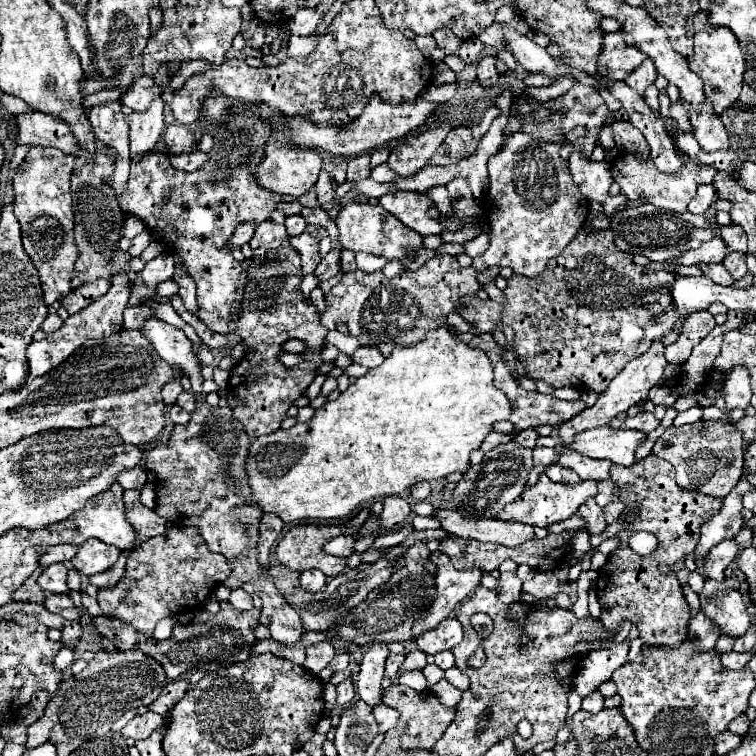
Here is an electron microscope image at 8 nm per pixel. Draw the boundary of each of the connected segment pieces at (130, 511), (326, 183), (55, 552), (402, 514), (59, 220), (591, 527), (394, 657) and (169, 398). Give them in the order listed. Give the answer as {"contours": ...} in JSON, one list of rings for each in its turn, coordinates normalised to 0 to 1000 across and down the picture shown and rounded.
{"contours":[[[[164,648],[164,667],[167,667],[167,680],[172,693],[180,698],[180,709],[183,709],[183,720],[217,706],[225,698],[225,690],[214,683],[209,683],[204,675],[188,669],[185,664],[185,648]]],[[[426,225],[423,235],[421,235],[421,241],[415,243],[414,249],[398,261],[389,262],[389,265],[394,265],[402,274],[418,275],[425,274],[426,270],[439,267],[442,259],[444,259],[444,254],[442,254],[439,235],[437,235],[437,230],[431,225]]],[[[77,720],[77,722],[66,725],[61,730],[61,735],[56,735],[53,746],[66,749],[71,743],[93,743],[103,733],[103,728],[106,728],[106,722],[98,722],[98,720]]],[[[513,656],[505,661],[508,664],[508,677],[503,680],[503,690],[508,698],[521,701],[526,698],[542,680],[542,669],[537,661],[529,656]]],[[[42,193],[19,233],[19,286],[29,299],[32,331],[53,360],[58,399],[63,405],[93,389],[95,354],[103,341],[103,331],[98,328],[98,283],[93,262],[98,212],[98,204],[85,204],[74,196]]],[[[783,659],[778,664],[772,664],[770,672],[765,672],[765,677],[778,690],[778,706],[791,706],[791,704],[796,704],[802,698],[796,672]]],[[[516,864],[509,877],[509,894],[519,897],[520,905],[525,905],[528,882],[536,873],[536,866]]],[[[228,484],[228,489],[230,489],[230,500],[225,505],[220,505],[220,511],[214,513],[214,524],[217,524],[217,532],[220,534],[230,534],[233,532],[233,524],[241,519],[241,508],[238,508],[241,492],[233,484]]]]}

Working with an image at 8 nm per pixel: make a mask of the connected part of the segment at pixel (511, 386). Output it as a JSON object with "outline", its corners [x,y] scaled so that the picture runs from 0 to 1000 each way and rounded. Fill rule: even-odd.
{"outline":[[[632,442],[622,450],[619,455],[622,460],[635,460],[643,466],[643,471],[648,474],[651,479],[651,487],[653,487],[653,511],[656,513],[664,513],[664,519],[672,524],[675,534],[677,534],[677,548],[672,556],[664,556],[664,558],[656,558],[651,563],[653,571],[664,571],[664,574],[675,574],[675,571],[688,571],[693,566],[709,566],[714,561],[728,561],[728,563],[735,563],[741,558],[749,558],[754,556],[757,550],[762,550],[765,545],[770,545],[775,540],[775,534],[770,529],[741,529],[735,524],[728,524],[728,521],[714,521],[714,519],[698,519],[693,516],[685,503],[672,492],[672,481],[669,476],[664,474],[664,458],[656,455],[656,450],[651,447],[651,442]]]}

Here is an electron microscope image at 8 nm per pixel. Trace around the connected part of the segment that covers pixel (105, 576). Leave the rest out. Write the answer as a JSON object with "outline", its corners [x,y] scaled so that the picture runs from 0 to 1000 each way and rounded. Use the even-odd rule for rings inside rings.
{"outline":[[[169,728],[161,730],[161,735],[156,738],[156,746],[151,746],[151,751],[146,751],[146,757],[135,757],[135,759],[130,759],[130,762],[119,762],[119,765],[116,765],[119,772],[124,772],[130,780],[132,780],[132,778],[151,778],[151,775],[159,770],[161,759],[164,759],[167,733],[169,733]]]}

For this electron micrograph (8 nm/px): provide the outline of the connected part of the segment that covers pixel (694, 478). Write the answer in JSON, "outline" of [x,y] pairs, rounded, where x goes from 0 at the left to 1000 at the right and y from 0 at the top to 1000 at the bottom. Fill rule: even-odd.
{"outline":[[[929,556],[923,561],[905,561],[905,563],[889,563],[884,566],[870,585],[862,593],[862,601],[868,601],[870,606],[884,608],[892,619],[894,619],[894,638],[902,646],[918,646],[929,653],[939,653],[939,656],[950,656],[958,659],[971,640],[976,638],[976,630],[981,627],[981,571],[966,561],[966,558],[942,558],[942,556]]]}

